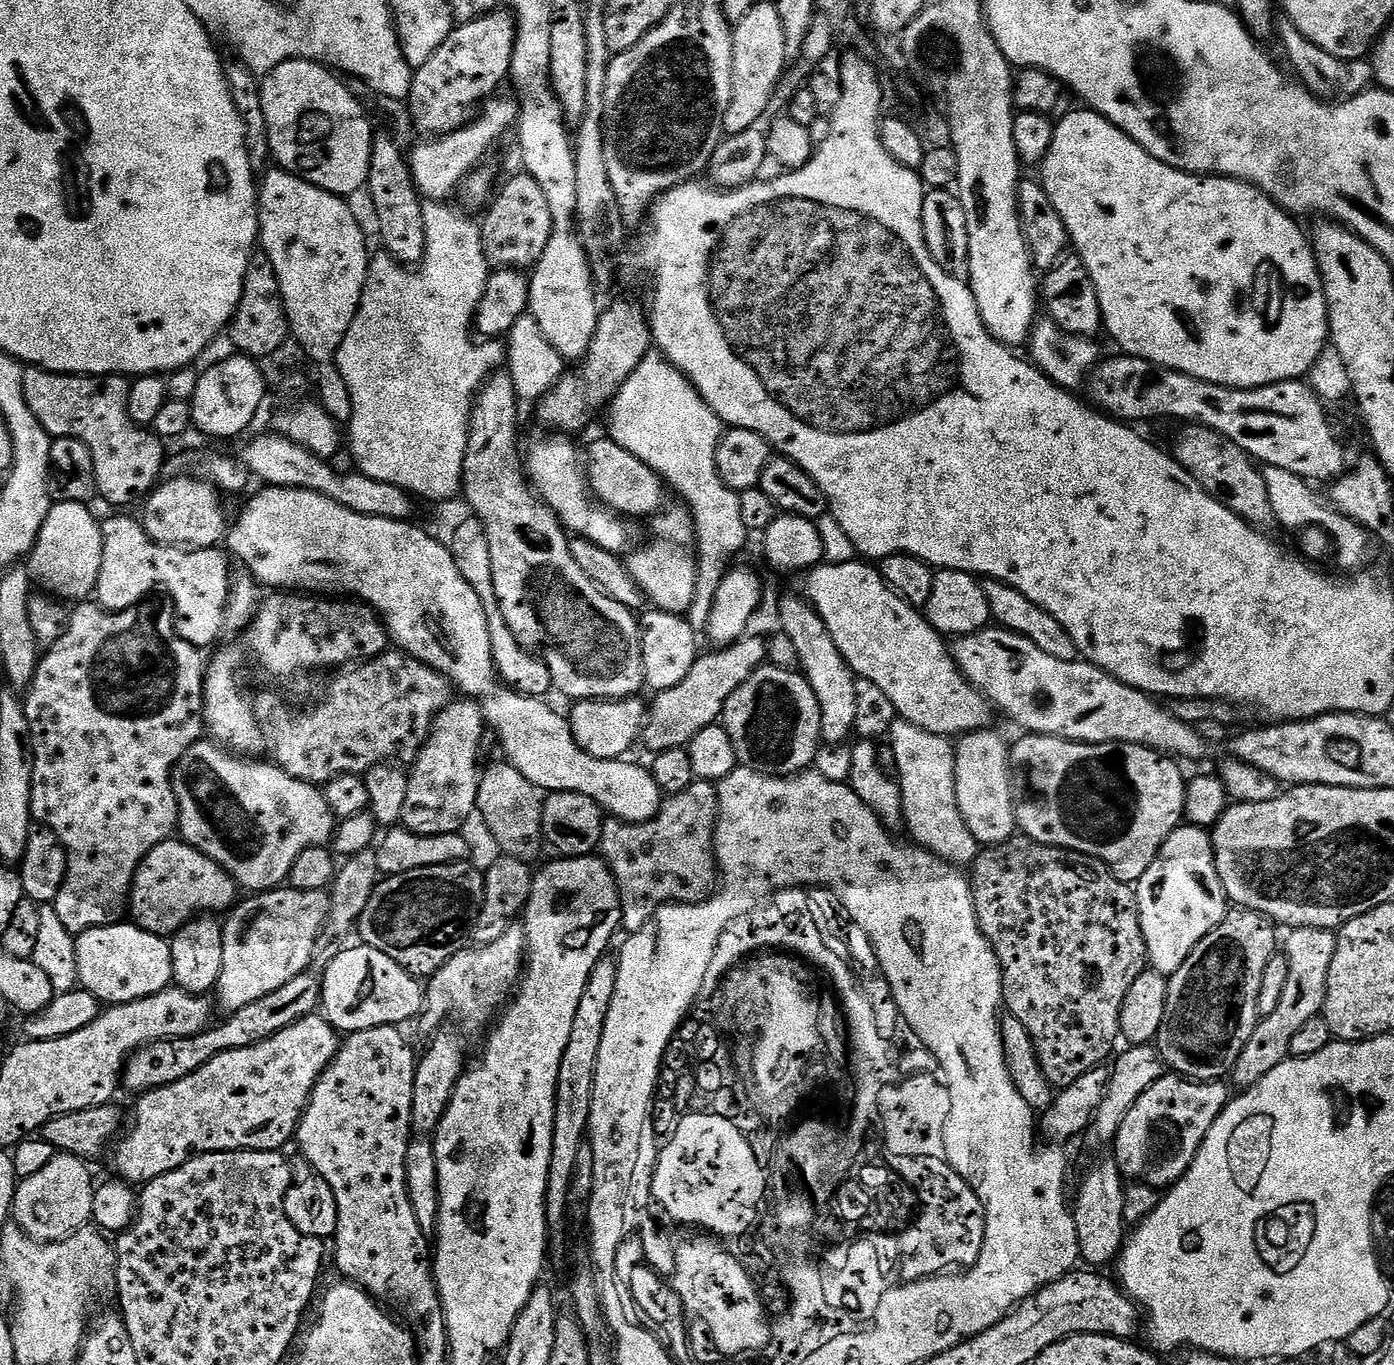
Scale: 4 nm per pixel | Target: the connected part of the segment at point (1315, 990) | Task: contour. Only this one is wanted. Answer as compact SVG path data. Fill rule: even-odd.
M1294 928L1287 933L1288 945L1283 945L1283 955L1288 957L1288 973L1286 974L1286 987L1282 990L1282 998L1278 998L1278 1006L1274 1006L1271 1014L1260 1016L1257 1019L1255 1028L1250 1034L1250 1042L1238 1054L1238 1062L1232 1067L1230 1080L1233 1085L1237 1084L1237 1089L1253 1088L1274 1066L1278 1066L1283 1060L1290 1056L1290 1038L1302 1030L1302 1025L1310 1022L1310 1018L1321 1015L1326 1002L1326 986L1330 978L1330 962L1334 962L1334 950L1336 949L1337 933L1330 928Z

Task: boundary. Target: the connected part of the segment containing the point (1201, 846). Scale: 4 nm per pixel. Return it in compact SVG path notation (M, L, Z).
M1181 826L1168 835L1150 870L1134 885L1140 925L1151 967L1163 976L1176 973L1206 934L1228 917L1230 901L1216 869L1211 835L1203 827Z

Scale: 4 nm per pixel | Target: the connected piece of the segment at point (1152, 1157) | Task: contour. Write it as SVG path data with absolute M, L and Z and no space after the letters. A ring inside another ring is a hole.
M1165 1074L1160 1077L1158 1082L1151 1084L1151 1086L1140 1095L1138 1102L1134 1102L1134 1106L1130 1106L1130 1114L1126 1114L1126 1118L1122 1118L1122 1126L1116 1132L1116 1139L1114 1141L1116 1153L1114 1153L1114 1159L1117 1166L1120 1167L1121 1176L1127 1178L1129 1181L1148 1184L1150 1187L1159 1190L1167 1190L1171 1188L1173 1184L1177 1184L1186 1174L1188 1167L1194 1162L1194 1158L1198 1154L1198 1150L1202 1146L1202 1142L1206 1138L1210 1126L1219 1118L1220 1111L1228 1105L1230 1091L1228 1092L1229 1085L1227 1083L1225 1084L1226 1085L1224 1085L1224 1082L1197 1082L1179 1074Z

